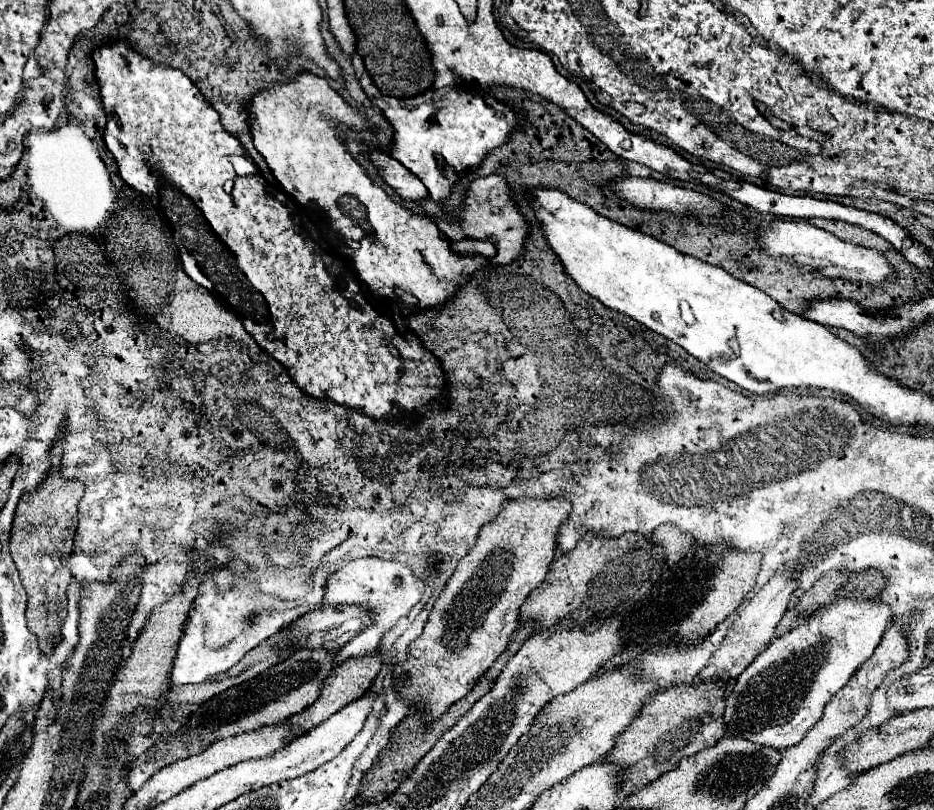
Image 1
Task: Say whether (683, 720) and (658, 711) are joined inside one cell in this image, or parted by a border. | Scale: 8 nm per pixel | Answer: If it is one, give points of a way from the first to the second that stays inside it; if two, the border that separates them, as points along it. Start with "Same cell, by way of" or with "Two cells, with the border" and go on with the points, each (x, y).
Same cell, by way of (670, 713)

